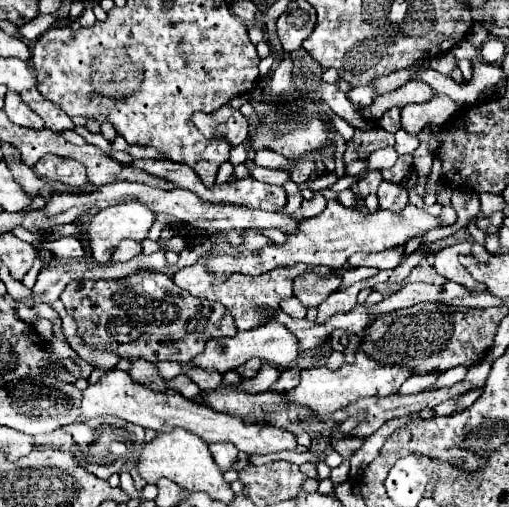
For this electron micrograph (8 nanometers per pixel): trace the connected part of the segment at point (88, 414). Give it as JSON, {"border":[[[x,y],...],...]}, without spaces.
{"border":[[[119,369],[107,371],[95,385],[89,385],[83,391],[79,419],[89,421],[89,419],[99,419],[99,417],[119,417],[119,419],[125,419],[129,423],[155,429],[157,433],[167,433],[167,431],[173,431],[175,427],[181,427],[181,429],[195,433],[197,437],[201,437],[207,443],[231,441],[239,451],[245,451],[249,455],[251,453],[265,455],[265,453],[283,451],[283,449],[293,451],[297,447],[295,435],[285,431],[285,429],[279,429],[273,425],[265,425],[265,427],[245,425],[239,417],[217,413],[201,403],[189,401],[179,391],[157,393],[151,389],[143,389],[143,385],[135,385],[135,381],[131,381],[129,373],[119,371]]]}

